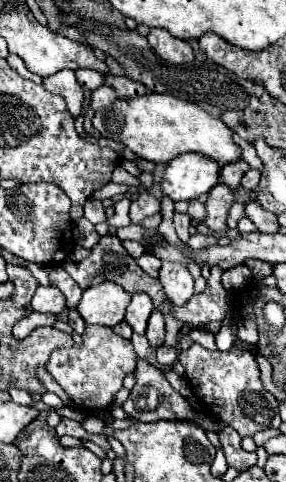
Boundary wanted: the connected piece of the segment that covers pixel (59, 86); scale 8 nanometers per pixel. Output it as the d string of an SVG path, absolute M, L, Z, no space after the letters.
M65 69L65 71L59 71L55 75L49 75L49 77L43 79L43 85L45 85L47 91L65 97L67 107L69 107L69 111L73 111L75 117L81 113L81 107L83 107L83 91L81 91L81 85L77 83L73 71Z

